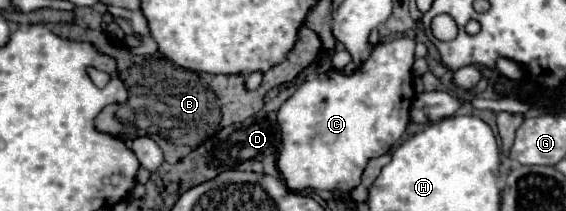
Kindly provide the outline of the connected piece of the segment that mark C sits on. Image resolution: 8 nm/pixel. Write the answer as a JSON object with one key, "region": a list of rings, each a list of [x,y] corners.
{"region":[[[405,36],[391,42],[379,42],[373,48],[371,56],[351,76],[345,76],[339,70],[323,72],[315,78],[305,80],[293,92],[293,96],[289,96],[283,102],[277,114],[283,142],[283,148],[277,158],[277,168],[289,190],[299,192],[305,188],[313,188],[313,190],[349,192],[359,184],[367,162],[371,158],[385,154],[391,146],[395,146],[403,138],[409,126],[409,106],[415,98],[413,76],[411,76],[411,66],[415,60],[413,52],[415,52],[415,40]]]}

